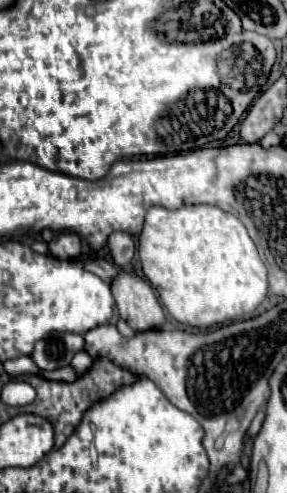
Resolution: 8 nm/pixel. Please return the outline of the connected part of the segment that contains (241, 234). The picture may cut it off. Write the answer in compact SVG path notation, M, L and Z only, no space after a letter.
M210 204L182 206L178 210L166 210L160 206L150 208L140 234L138 254L144 276L156 288L160 302L170 316L184 326L210 328L246 320L264 302L268 292L266 266L244 224L236 216Z

